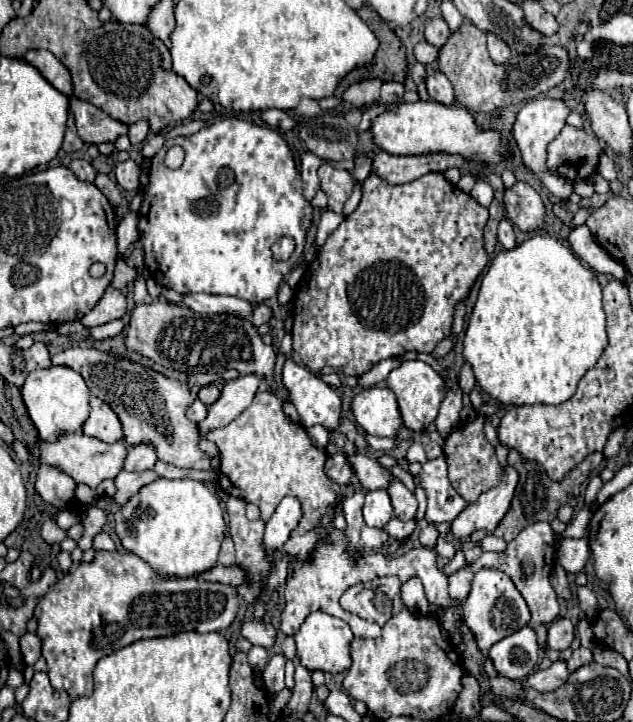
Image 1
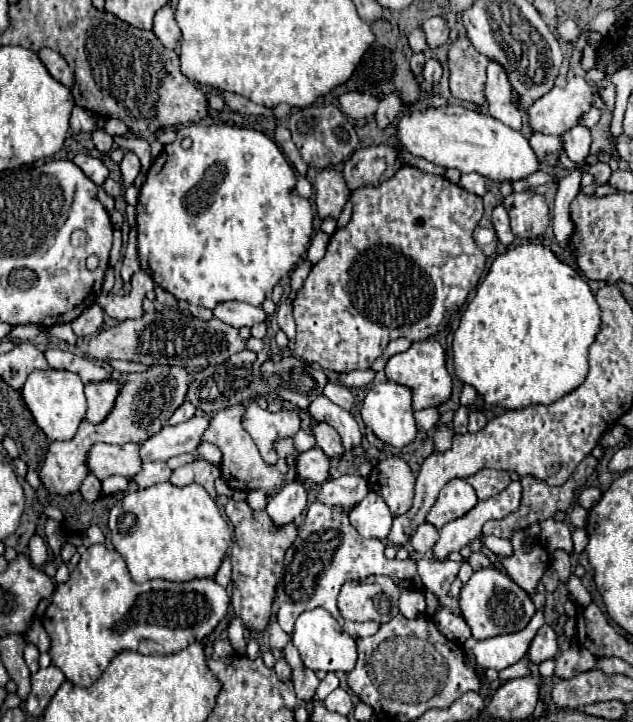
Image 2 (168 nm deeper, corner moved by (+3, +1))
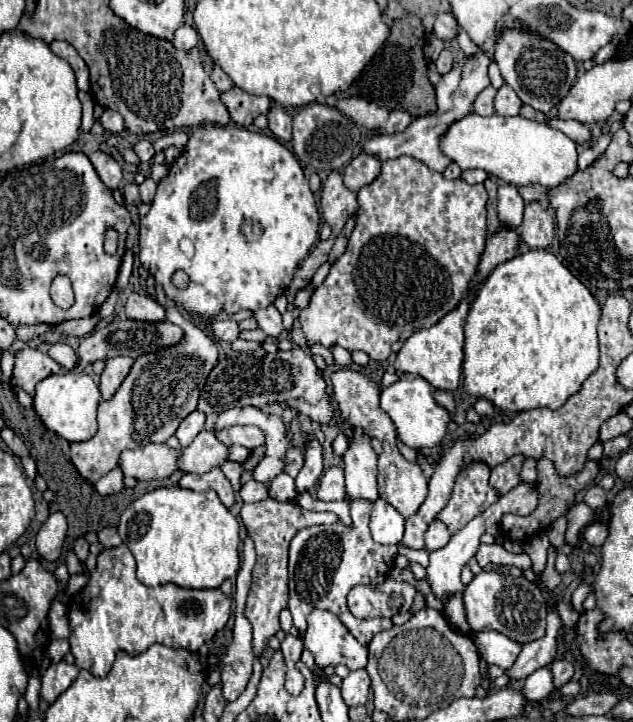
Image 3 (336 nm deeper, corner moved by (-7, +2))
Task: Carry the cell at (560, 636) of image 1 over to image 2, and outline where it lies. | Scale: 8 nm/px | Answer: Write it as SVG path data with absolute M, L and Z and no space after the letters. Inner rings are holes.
M541 626L539 632L535 634L535 638L529 644L527 650L527 658L531 664L541 664L543 660L555 658L557 654L557 634L553 632L551 626Z

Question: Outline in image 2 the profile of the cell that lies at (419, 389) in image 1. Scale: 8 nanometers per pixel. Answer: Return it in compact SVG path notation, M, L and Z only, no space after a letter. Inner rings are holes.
M433 338L413 342L409 350L391 356L385 366L385 376L397 384L407 384L413 390L413 408L415 410L439 406L451 396L451 376L445 366L445 350Z

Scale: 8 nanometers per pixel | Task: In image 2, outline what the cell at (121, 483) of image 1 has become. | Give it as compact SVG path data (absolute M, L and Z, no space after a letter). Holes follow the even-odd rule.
M147 462L143 464L141 474L137 474L137 478L133 478L139 488L149 488L157 482L167 482L171 476L171 468L167 466L167 462Z

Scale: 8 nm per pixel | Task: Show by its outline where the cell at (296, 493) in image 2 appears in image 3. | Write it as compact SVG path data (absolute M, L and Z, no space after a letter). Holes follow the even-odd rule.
M307 441L309 451L305 455L305 467L299 471L295 477L295 491L299 493L309 493L315 489L321 473L323 473L323 453L321 453L321 443L317 441Z

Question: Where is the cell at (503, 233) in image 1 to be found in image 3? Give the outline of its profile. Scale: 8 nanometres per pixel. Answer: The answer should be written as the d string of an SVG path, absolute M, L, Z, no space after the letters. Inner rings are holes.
M503 185L499 187L499 219L505 223L507 229L517 229L523 219L523 199L517 193L517 187Z

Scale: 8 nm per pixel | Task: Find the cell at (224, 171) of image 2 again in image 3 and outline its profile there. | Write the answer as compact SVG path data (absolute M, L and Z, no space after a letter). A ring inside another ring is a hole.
M233 123L223 125L223 127L221 125L203 125L203 127L193 129L185 151L181 153L179 159L175 159L171 163L167 177L163 177L157 185L157 193L155 193L155 199L151 203L151 209L149 209L147 217L141 219L141 237L139 237L141 253L139 253L139 259L141 259L143 267L155 277L155 281L163 287L163 291L169 299L173 299L179 307L187 309L189 313L199 315L203 319L209 319L209 317L219 315L221 311L225 311L227 315L233 315L241 309L255 311L255 309L271 305L289 287L295 269L299 267L301 259L305 259L309 255L309 249L313 247L317 237L319 237L319 213L317 213L315 197L309 189L309 181L305 179L297 157L287 147L283 147L279 141L275 141L273 137L269 137L265 133L255 133L255 131L249 131L245 127L237 127ZM179 269L189 275L189 285L183 291L171 283L173 273Z

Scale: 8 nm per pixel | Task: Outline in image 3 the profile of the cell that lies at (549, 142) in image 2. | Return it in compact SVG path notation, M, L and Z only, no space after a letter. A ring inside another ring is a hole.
M505 83L495 95L495 113L499 115L519 115L523 103L519 101L517 93Z

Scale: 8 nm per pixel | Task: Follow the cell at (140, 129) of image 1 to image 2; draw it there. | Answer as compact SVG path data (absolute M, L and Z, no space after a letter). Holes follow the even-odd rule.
M107 118L103 128L105 128L111 136L125 136L125 134L129 132L129 128L127 128L121 120L115 120L115 118Z

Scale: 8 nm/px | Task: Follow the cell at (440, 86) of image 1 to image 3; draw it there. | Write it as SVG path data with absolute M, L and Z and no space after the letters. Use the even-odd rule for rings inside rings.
M443 49L443 51L441 51L439 59L435 61L435 67L437 67L437 71L439 71L441 75L445 75L445 73L451 71L451 67L453 67L453 55L451 55L449 49Z

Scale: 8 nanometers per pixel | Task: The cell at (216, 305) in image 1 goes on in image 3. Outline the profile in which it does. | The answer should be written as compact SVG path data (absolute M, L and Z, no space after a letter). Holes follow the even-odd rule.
M269 305L269 307L265 307L265 309L257 309L257 311L253 313L253 317L255 317L257 325L259 325L267 335L271 335L271 337L281 335L281 331L283 331L281 313L279 313L273 305Z

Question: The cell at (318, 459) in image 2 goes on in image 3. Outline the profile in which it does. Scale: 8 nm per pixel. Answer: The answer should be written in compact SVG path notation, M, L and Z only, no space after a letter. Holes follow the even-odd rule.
M303 445L293 447L287 453L287 465L285 465L285 473L291 477L297 477L299 469L303 469Z

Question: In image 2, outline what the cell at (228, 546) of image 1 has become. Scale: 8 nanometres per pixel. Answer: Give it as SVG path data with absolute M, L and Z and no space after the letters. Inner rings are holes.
M225 558L225 560L223 560L223 564L221 564L219 572L215 574L215 582L217 582L217 584L221 584L223 588L231 582L231 562L229 562L229 558Z

